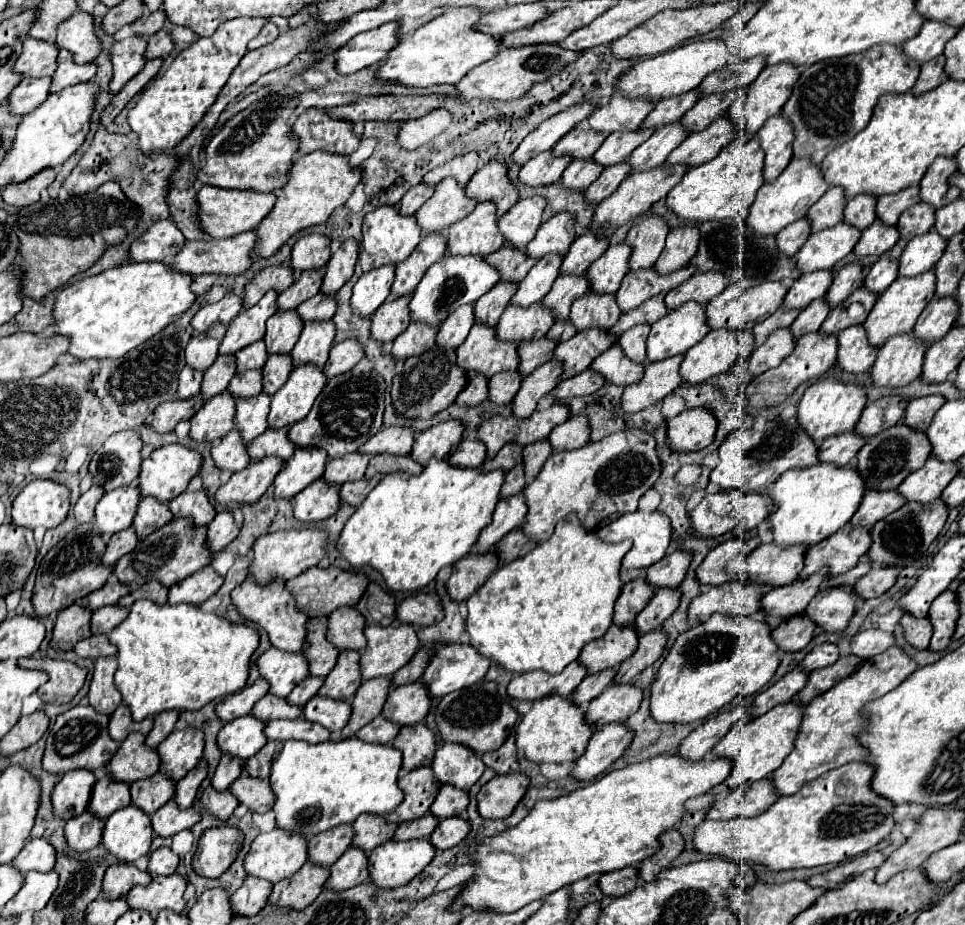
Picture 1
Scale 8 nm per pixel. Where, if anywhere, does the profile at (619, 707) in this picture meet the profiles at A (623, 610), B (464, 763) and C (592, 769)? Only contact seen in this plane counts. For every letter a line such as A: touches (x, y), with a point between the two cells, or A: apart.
A: apart
B: apart
C: touches (608, 724)

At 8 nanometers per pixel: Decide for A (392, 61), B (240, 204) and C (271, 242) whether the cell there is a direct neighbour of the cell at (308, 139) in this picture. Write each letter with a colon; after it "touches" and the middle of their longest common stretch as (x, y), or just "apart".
A: apart
B: apart
C: touches (325, 151)

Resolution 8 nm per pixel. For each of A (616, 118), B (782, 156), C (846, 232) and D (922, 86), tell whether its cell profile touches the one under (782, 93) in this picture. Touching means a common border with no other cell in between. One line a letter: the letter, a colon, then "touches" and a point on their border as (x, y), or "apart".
A: apart
B: touches (765, 122)
C: apart
D: apart

